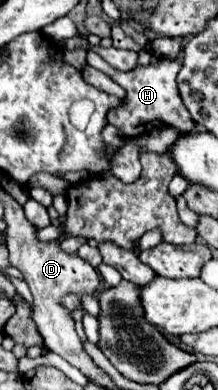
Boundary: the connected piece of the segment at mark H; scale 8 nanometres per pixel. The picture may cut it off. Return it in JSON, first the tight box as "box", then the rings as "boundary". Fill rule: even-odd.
{"box":[87,53,197,137],"boundary":[[[97,53],[87,55],[87,63],[99,71],[103,71],[107,77],[111,77],[117,85],[121,85],[127,91],[127,97],[123,101],[123,105],[119,105],[117,109],[113,109],[109,113],[109,123],[115,125],[119,131],[123,131],[125,137],[139,137],[143,133],[149,133],[155,127],[175,127],[181,133],[191,133],[197,123],[193,121],[191,113],[187,111],[187,107],[181,101],[179,95],[179,87],[177,87],[177,73],[181,69],[181,59],[159,59],[155,65],[147,65],[141,67],[137,65],[133,71],[123,73],[113,69],[107,61],[103,61]]]}

